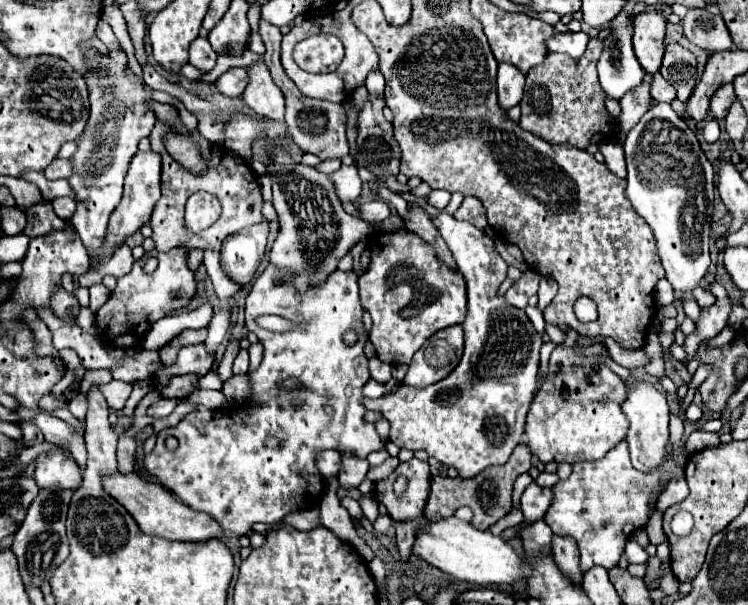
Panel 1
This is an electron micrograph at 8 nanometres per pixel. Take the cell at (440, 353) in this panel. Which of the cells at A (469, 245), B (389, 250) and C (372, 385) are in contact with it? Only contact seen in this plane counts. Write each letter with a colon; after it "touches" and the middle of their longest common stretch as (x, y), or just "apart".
A: touches (449, 373)
B: touches (432, 336)
C: apart

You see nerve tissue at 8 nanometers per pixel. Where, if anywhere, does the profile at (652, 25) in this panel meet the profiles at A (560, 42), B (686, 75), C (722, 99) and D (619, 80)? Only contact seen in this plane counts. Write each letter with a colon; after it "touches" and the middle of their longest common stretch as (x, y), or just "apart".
A: apart
B: touches (662, 58)
C: apart
D: touches (633, 47)

